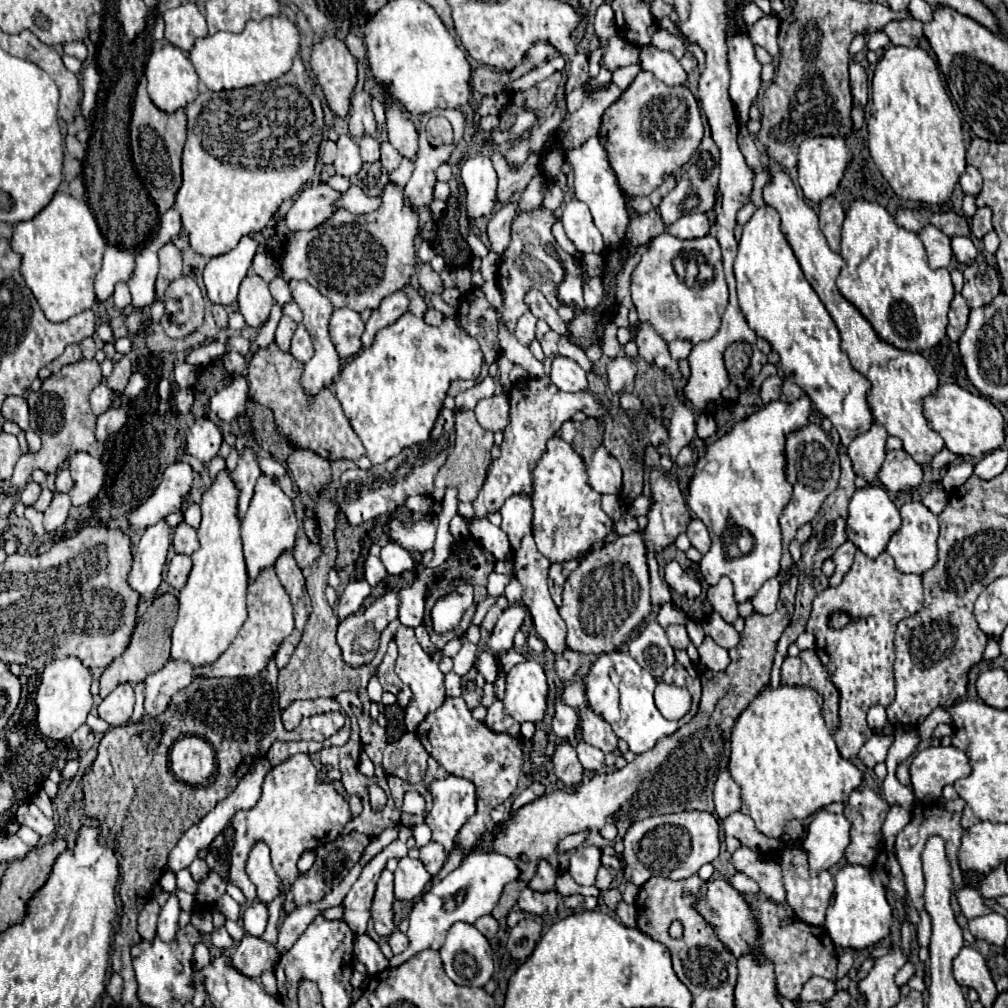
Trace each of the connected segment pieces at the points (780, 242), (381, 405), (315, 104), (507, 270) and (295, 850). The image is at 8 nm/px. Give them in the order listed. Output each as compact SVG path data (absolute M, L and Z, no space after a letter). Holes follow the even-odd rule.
M762 206L748 224L744 224L734 274L740 308L748 326L770 342L772 350L780 354L784 378L798 384L808 394L820 414L830 418L832 426L838 430L842 446L848 446L856 438L856 430L874 424L868 404L870 382L850 366L848 356L842 352L838 328L804 278L788 240L780 232L780 216L774 208Z
M406 312L376 334L368 350L360 350L340 372L336 396L362 440L370 462L382 464L400 450L426 442L444 404L448 386L456 378L474 380L480 374L482 352L458 322L446 318L442 326L428 326ZM394 328L394 330L392 330Z
M296 56L290 72L280 76L274 84L292 92L268 92L270 84L256 84L246 90L230 92L206 90L186 106L188 140L182 156L182 188L176 194L174 208L182 216L190 246L206 258L220 256L236 248L244 234L262 230L278 206L284 200L294 198L314 174L324 126L324 110L322 100L316 94L316 82L308 76L302 58Z
M540 206L532 212L522 212L512 224L512 242L510 242L510 248L506 250L506 254L502 254L502 262L500 262L500 268L498 268L498 284L500 284L500 290L504 294L504 306L500 308L498 318L506 324L506 328L510 332L514 332L516 322L520 318L518 316L518 306L522 310L528 310L528 304L524 302L524 296L532 288L540 290L544 294L544 298L554 308L560 308L556 288L560 286L560 280L564 278L564 266L560 264L560 260L556 260L554 256L550 256L546 252L546 246L550 242L554 242L554 236L552 236L554 222L556 222L554 212Z
M296 754L290 756L284 764L274 766L264 780L262 796L258 804L252 810L238 810L232 818L234 826L234 850L230 854L230 880L234 886L238 886L248 900L256 898L256 886L250 882L244 866L248 860L248 852L256 840L264 840L270 846L272 852L272 866L276 874L280 876L281 894L268 904L268 923L262 938L268 944L276 944L278 926L287 892L292 882L300 876L296 862L302 856L304 850L316 850L318 846L332 842L338 838L352 818L350 806L340 796L332 782L320 782L318 770L312 764L308 754Z

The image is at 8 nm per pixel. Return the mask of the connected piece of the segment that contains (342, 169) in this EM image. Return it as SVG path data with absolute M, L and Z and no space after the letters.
M340 136L336 144L338 144L338 154L334 160L336 172L346 178L354 178L362 168L358 144L350 136Z

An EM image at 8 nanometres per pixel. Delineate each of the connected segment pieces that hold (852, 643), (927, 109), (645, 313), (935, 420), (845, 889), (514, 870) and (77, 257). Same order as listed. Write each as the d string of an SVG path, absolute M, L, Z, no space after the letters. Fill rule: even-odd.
M856 552L854 562L850 566L850 570L844 574L844 580L838 588L826 588L824 592L820 592L814 598L814 608L812 608L812 616L808 620L806 630L812 632L816 636L816 654L822 662L822 666L828 672L828 680L838 688L840 692L840 728L836 728L832 732L834 742L838 746L838 752L842 754L842 758L846 760L854 760L858 756L858 750L862 748L862 744L872 736L868 724L866 724L866 712L870 706L880 704L880 706L888 706L894 700L894 632L896 632L896 624L912 614L916 614L922 608L922 578L916 574L902 574L896 570L892 556L888 556L888 552L882 552L878 558L868 558L864 556L864 552ZM836 610L844 610L850 616L866 616L860 618L852 624L848 624L842 630L832 630L826 620L830 614L834 614Z
M888 46L872 78L868 148L892 190L906 200L946 202L966 168L962 122L940 77L938 64L922 48Z
M668 232L652 238L648 242L648 250L640 256L640 262L636 264L632 278L632 300L638 310L640 322L648 322L664 342L672 340L690 340L692 344L710 340L718 328L720 328L720 318L724 314L724 308L728 304L728 286L724 280L722 272L722 256L720 256L720 244L714 236L704 236L704 238L694 238L694 240L680 240ZM682 250L696 250L706 256L706 262L714 268L716 276L712 282L706 284L706 288L698 288L698 292L692 292L674 272L672 260L682 252Z
M942 384L934 396L928 396L924 400L924 414L930 426L944 438L946 448L958 456L980 458L998 450L1006 440L1002 412L984 396L972 394L958 384Z
M846 864L834 876L836 890L832 898L832 908L826 910L826 930L836 946L862 950L874 946L890 934L892 926L892 906L886 900L886 888L872 880L872 874L864 866Z
M476 846L454 872L450 872L444 880L434 882L432 888L414 904L410 912L410 928L406 932L410 946L406 952L394 956L390 960L390 966L396 968L422 950L440 950L448 928L454 922L464 920L468 924L474 924L480 916L490 914L492 908L498 904L504 886L516 880L518 876L520 876L520 870L512 858L498 852L486 852L484 848Z
M56 192L40 214L16 224L10 246L22 256L20 274L48 320L64 322L94 306L94 276L100 270L102 252L108 244L84 200Z

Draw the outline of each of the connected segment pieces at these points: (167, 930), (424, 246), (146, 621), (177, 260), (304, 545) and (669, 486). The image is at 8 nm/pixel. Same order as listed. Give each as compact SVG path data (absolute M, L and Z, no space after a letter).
M172 894L158 916L158 932L156 934L160 936L160 940L174 942L176 932L178 932L178 914L180 914L180 904L178 904L178 898Z
M425 240L419 243L416 254L422 262L430 262L436 255L432 245Z
M170 592L160 594L158 598L154 598L152 604L148 604L146 612L136 622L128 648L124 650L122 656L112 660L112 664L108 664L108 668L100 676L100 698L106 698L118 684L142 682L146 676L158 672L166 664L170 656L168 648L170 648L170 636L172 636L172 624L174 624L174 606L178 610L178 598Z
M168 242L164 244L164 248L160 248L158 260L160 260L160 272L156 280L156 296L160 302L164 302L164 292L168 284L182 276L182 256L180 250L172 242Z
M296 540L294 544L294 556L300 568L306 568L310 564L314 564L318 560L318 556L322 554L322 546L318 542L312 540Z
M654 470L650 474L650 486L656 504L648 512L648 526L642 536L646 552L654 556L672 546L676 536L688 528L690 512L674 476Z

